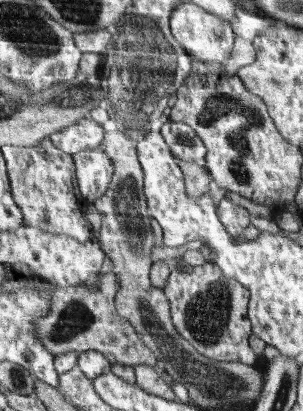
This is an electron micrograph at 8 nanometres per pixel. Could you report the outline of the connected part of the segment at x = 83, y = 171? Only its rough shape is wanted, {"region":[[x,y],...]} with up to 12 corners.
{"region":[[102,149],[72,156],[90,203],[106,195],[114,163]]}

